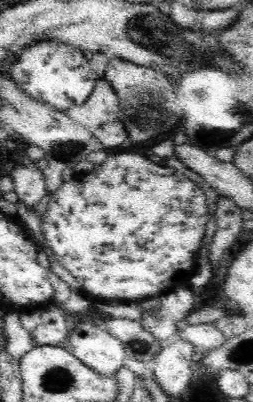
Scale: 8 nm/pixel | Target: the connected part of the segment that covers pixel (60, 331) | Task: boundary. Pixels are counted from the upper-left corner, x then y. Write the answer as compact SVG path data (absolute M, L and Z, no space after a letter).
M50 303L44 307L41 323L32 331L36 346L57 346L67 340L72 326L68 310Z

